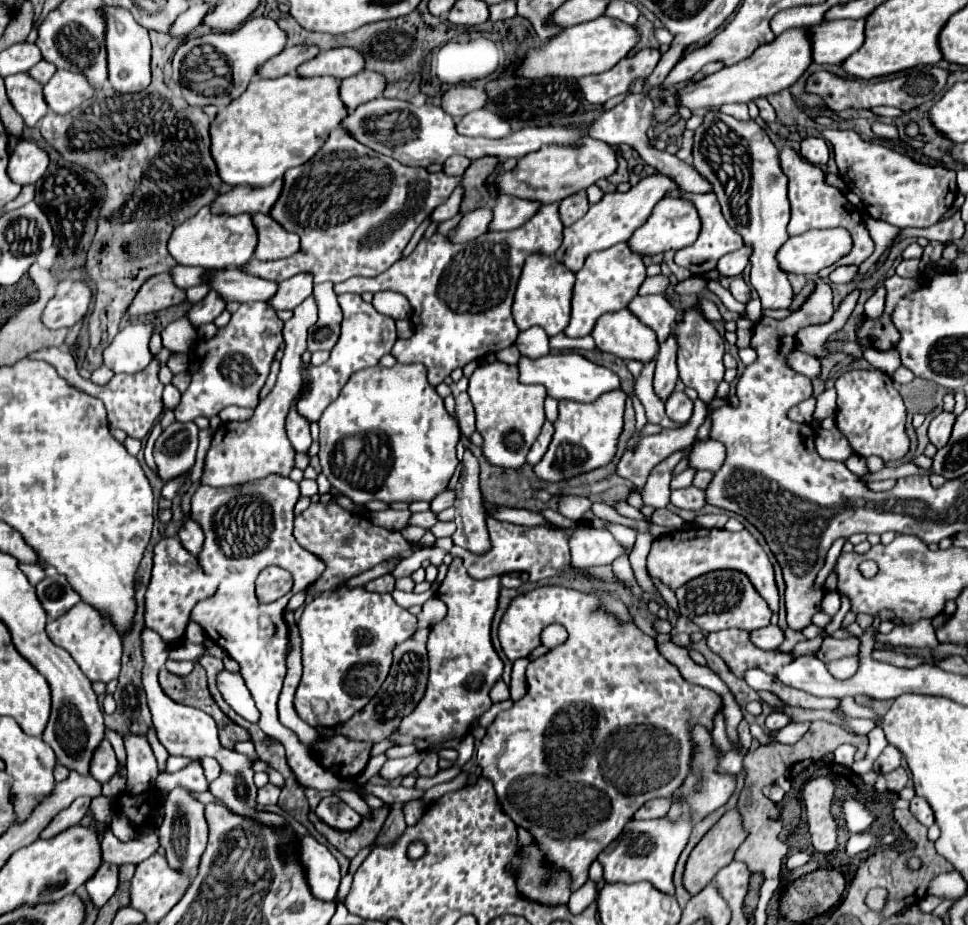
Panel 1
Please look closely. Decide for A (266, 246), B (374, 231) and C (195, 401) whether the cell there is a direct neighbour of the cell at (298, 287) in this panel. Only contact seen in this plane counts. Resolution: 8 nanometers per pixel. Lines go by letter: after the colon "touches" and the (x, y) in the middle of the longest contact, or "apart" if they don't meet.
A: apart
B: touches (299, 273)
C: touches (270, 306)

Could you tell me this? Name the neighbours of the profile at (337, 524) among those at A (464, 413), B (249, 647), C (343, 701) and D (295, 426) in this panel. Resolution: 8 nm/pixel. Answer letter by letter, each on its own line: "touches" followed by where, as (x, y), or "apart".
A: apart
B: touches (308, 551)
C: touches (324, 591)
D: apart

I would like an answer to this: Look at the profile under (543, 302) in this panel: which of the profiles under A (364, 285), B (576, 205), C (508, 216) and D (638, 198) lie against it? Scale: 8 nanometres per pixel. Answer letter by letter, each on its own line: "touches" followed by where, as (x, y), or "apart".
A: touches (517, 283)
B: apart
C: apart
D: touches (564, 264)

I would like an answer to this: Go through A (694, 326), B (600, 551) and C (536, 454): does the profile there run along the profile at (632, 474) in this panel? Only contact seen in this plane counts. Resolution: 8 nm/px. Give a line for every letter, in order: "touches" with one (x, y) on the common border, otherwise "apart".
A: touches (705, 401)
B: apart
C: apart

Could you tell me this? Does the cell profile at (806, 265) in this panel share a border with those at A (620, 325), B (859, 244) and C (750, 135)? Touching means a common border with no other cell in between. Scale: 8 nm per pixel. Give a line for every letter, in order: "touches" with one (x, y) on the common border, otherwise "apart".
A: apart
B: touches (828, 228)
C: touches (776, 254)

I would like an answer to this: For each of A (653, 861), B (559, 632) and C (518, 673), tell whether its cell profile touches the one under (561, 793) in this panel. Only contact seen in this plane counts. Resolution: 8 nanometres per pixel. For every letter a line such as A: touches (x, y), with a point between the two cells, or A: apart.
A: touches (615, 839)
B: touches (563, 627)
C: touches (525, 682)

